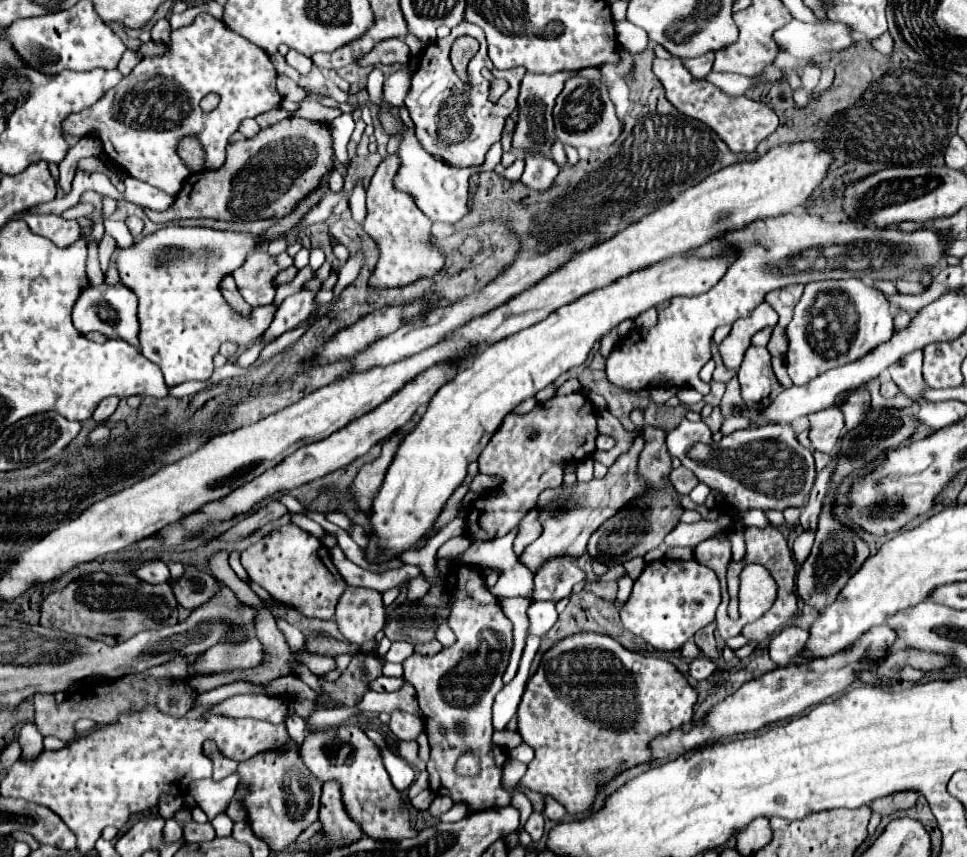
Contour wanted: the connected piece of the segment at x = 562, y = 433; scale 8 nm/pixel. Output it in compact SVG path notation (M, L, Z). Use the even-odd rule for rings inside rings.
M581 393L559 395L537 403L529 413L509 413L479 457L479 473L499 477L499 485L481 495L467 513L467 539L473 543L507 535L537 503L541 491L563 483L561 471L565 463L577 463L593 453L597 435L597 413Z

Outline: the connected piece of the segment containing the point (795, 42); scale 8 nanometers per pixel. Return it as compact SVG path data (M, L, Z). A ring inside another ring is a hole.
M789 21L789 25L777 29L773 35L783 51L789 51L797 59L815 59L823 53L835 53L855 43L853 29L841 21Z

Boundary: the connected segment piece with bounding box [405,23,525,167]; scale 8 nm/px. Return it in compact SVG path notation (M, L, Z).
M461 23L459 27L451 29L449 37L437 39L425 49L425 53L421 53L419 67L411 79L411 89L405 97L405 105L415 123L415 137L419 139L421 147L427 153L431 153L433 157L441 157L441 161L445 161L451 167L479 167L485 163L487 151L501 139L505 121L517 105L519 83L523 79L525 69L513 67L513 69L497 71L497 77L507 79L509 89L507 93L503 93L503 97L499 97L497 103L491 103L489 81L471 81L471 85L467 85L453 73L453 67L449 61L449 49L453 41L461 35L471 35L479 39L479 43L485 43L485 65L479 65L479 67L485 67L485 69L491 67L483 31L477 25Z

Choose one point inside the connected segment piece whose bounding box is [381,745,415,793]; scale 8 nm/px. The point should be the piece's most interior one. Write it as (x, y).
(401, 773)

